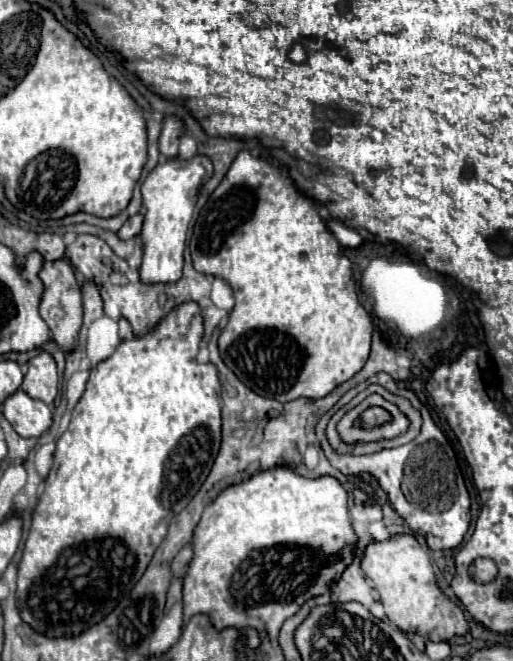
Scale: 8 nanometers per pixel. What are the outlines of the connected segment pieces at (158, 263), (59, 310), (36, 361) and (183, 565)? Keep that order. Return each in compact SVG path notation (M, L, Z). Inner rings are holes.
M195 155L191 159L167 159L159 163L141 185L143 205L145 205L145 221L143 221L143 263L141 263L141 277L143 281L177 281L183 269L183 253L185 253L185 239L187 227L197 203L199 187L213 177L213 161L207 155Z
M57 259L57 261L45 261L43 269L39 273L45 291L41 297L41 305L39 305L39 313L45 319L45 323L51 329L51 337L57 341L57 345L63 351L71 351L75 347L79 329L81 329L81 321L83 321L83 307L81 307L81 287L77 285L73 267L67 259Z
M43 351L37 357L29 359L29 369L23 377L23 391L31 397L39 397L41 401L47 401L47 405L53 403L59 387L59 375L57 375L57 363L51 353Z
M191 545L183 547L183 549L177 553L177 557L175 557L173 563L171 563L171 571L173 571L175 577L183 577L183 575L187 573L187 567L189 567L191 557L193 557L193 549L191 549Z

